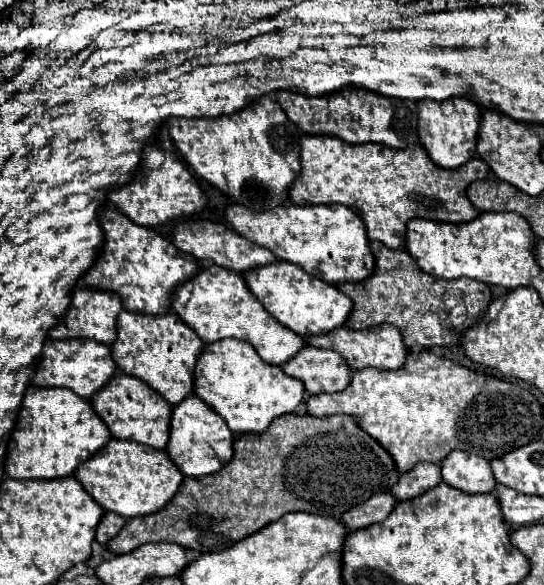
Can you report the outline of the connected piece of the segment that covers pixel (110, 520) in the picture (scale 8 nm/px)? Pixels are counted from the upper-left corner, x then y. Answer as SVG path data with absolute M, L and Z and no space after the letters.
M105 511L99 525L97 525L97 533L95 533L95 539L105 545L113 535L117 535L121 531L121 527L125 525L125 519L113 511Z

